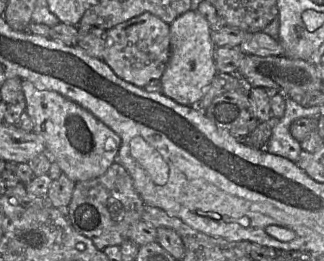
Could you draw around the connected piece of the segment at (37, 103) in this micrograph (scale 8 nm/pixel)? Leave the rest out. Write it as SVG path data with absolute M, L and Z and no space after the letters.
M22 80L21 87L25 100L25 112L33 122L32 131L42 139L46 153L52 161L59 165L62 173L75 183L103 175L118 156L121 138L89 111L61 94L55 91L39 89L28 80Z

